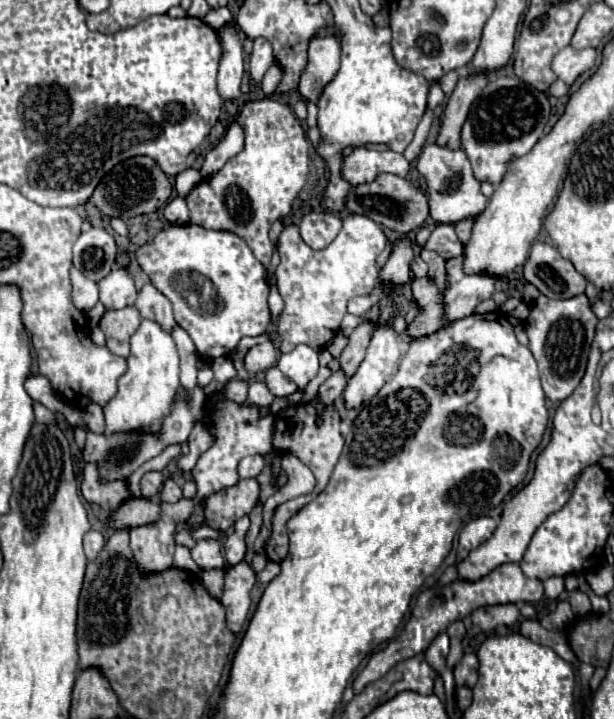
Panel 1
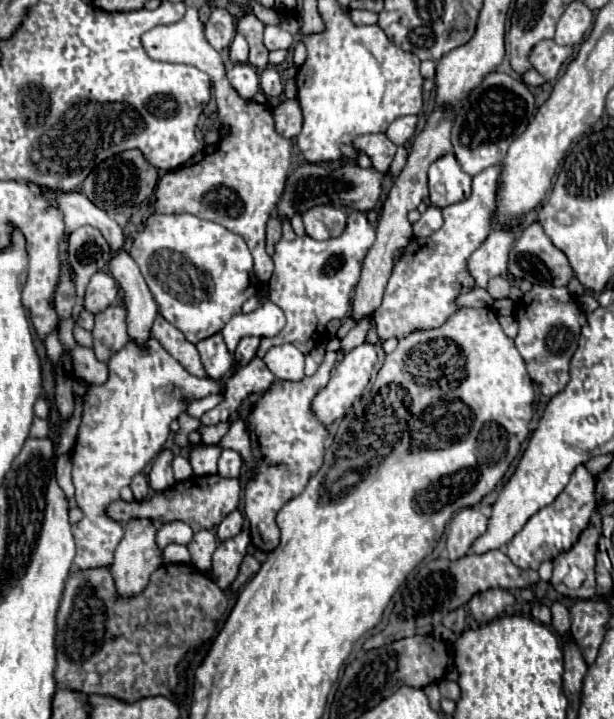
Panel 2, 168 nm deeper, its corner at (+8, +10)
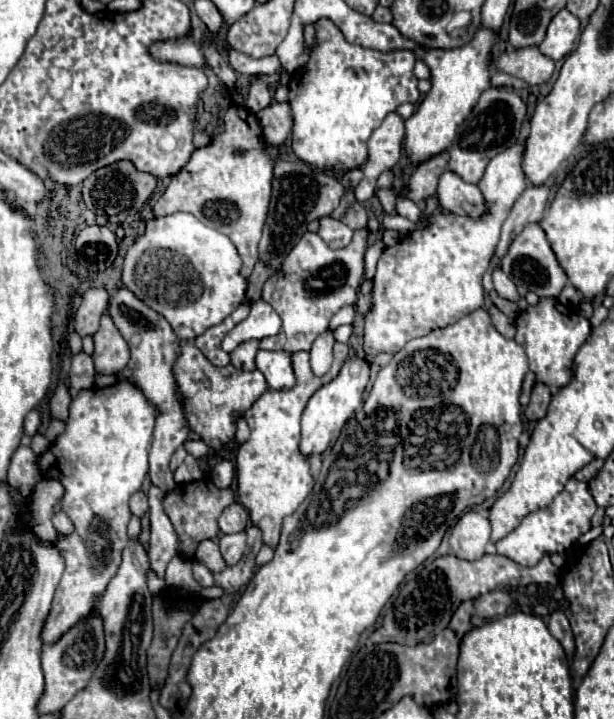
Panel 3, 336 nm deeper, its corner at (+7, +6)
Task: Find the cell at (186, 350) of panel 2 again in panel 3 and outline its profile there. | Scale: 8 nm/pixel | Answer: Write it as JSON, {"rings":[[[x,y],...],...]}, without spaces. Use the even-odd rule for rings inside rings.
{"rings":[[[183,342],[179,362],[175,364],[175,378],[179,382],[179,390],[183,396],[189,430],[201,436],[201,440],[209,446],[209,454],[227,446],[227,442],[235,436],[237,418],[243,416],[251,408],[251,404],[259,400],[261,394],[267,390],[265,376],[259,370],[237,370],[231,364],[223,368],[213,366],[201,354],[201,350],[189,342]]]}

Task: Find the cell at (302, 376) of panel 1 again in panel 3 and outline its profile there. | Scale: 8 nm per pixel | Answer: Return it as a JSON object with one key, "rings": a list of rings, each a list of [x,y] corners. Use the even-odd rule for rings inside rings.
{"rings":[[[259,350],[255,364],[257,364],[257,370],[263,372],[271,390],[289,390],[295,386],[295,376],[291,370],[291,356],[287,352]]]}

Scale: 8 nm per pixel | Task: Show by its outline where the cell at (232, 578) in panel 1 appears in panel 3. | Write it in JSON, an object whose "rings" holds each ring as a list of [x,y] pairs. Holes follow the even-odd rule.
{"rings":[[[245,532],[223,534],[223,536],[219,538],[221,554],[223,554],[223,558],[225,558],[225,562],[227,562],[229,566],[233,566],[235,562],[241,560],[243,550],[245,550],[245,544],[247,544],[247,536],[245,536]]]}

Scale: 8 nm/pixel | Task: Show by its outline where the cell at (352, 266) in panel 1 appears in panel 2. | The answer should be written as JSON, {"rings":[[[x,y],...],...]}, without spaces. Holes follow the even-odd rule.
{"rings":[[[352,212],[348,216],[346,230],[338,238],[328,238],[328,240],[322,240],[322,242],[312,240],[310,236],[298,236],[292,230],[290,220],[282,220],[282,238],[276,244],[276,252],[272,256],[276,268],[274,268],[274,274],[268,282],[270,300],[286,316],[286,326],[278,334],[278,344],[290,342],[298,350],[302,350],[302,354],[308,354],[326,336],[326,324],[330,320],[348,316],[348,312],[350,312],[350,292],[354,292],[354,288],[360,280],[360,266],[362,266],[362,260],[364,260],[364,256],[366,256],[366,252],[372,244],[374,244],[374,226],[368,222],[364,212]]]}

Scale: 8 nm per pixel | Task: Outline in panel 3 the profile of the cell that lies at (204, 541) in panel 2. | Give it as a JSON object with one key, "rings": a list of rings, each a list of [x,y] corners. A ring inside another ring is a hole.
{"rings":[[[203,540],[199,544],[197,554],[195,554],[195,560],[201,562],[203,566],[207,566],[213,574],[217,574],[217,572],[221,572],[221,570],[227,568],[227,564],[225,564],[225,560],[223,560],[223,556],[219,552],[217,542],[213,542],[213,540]]]}

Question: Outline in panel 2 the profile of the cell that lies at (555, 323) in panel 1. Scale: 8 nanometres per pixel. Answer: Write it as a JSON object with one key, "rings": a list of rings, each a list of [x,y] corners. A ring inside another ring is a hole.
{"rings":[[[532,286],[530,292],[522,296],[516,308],[518,320],[518,336],[516,348],[522,354],[530,378],[538,384],[540,392],[548,398],[558,394],[570,380],[570,360],[578,348],[580,328],[586,324],[586,316],[572,302],[572,294],[568,288],[548,288],[548,286]]]}

